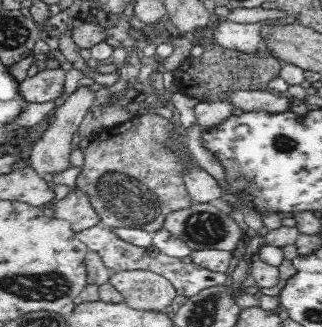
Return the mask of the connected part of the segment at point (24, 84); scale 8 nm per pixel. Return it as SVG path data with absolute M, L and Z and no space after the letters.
M46 68L35 76L20 81L20 94L28 103L55 101L62 96L65 98L70 95L65 93L66 75L67 73L60 68Z

